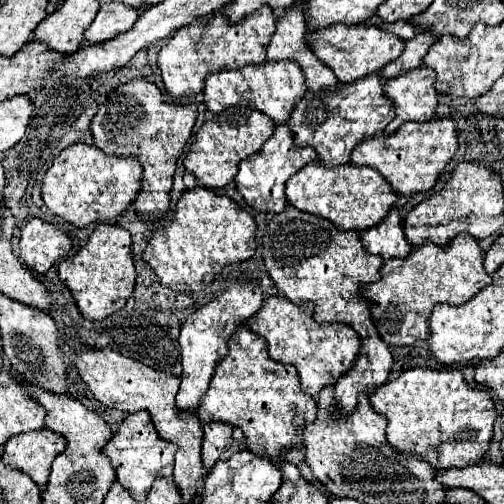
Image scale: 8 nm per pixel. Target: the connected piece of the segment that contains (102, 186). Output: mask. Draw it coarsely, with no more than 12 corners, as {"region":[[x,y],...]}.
{"region":[[73,144],[43,180],[47,208],[87,228],[141,190],[137,158]]}

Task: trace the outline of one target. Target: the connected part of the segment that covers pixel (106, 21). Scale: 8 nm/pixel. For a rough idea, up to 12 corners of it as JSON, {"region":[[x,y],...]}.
{"region":[[121,2],[101,4],[85,30],[97,44],[123,34],[139,12]]}

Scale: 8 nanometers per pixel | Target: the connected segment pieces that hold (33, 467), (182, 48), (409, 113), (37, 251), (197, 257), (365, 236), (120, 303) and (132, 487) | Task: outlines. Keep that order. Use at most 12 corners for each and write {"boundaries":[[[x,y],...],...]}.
{"boundaries":[[[41,428],[9,438],[3,462],[47,488],[61,434]],[[223,10],[177,30],[159,52],[167,94],[203,92],[213,72],[263,64],[275,16]],[[419,66],[385,80],[395,118],[403,122],[429,122],[439,94],[431,68]],[[39,218],[21,228],[21,260],[45,274],[71,238]],[[213,190],[183,192],[143,260],[199,292],[255,254],[257,224]],[[395,208],[381,224],[361,232],[369,254],[407,258],[411,244]],[[99,224],[59,280],[85,320],[135,286],[131,234]],[[149,412],[125,416],[105,450],[117,482],[143,502],[173,474],[177,446]]]}

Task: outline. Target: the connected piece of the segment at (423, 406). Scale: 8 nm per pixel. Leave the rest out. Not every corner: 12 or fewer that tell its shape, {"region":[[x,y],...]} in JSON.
{"region":[[459,370],[373,392],[387,440],[437,470],[477,464],[497,410]]}

